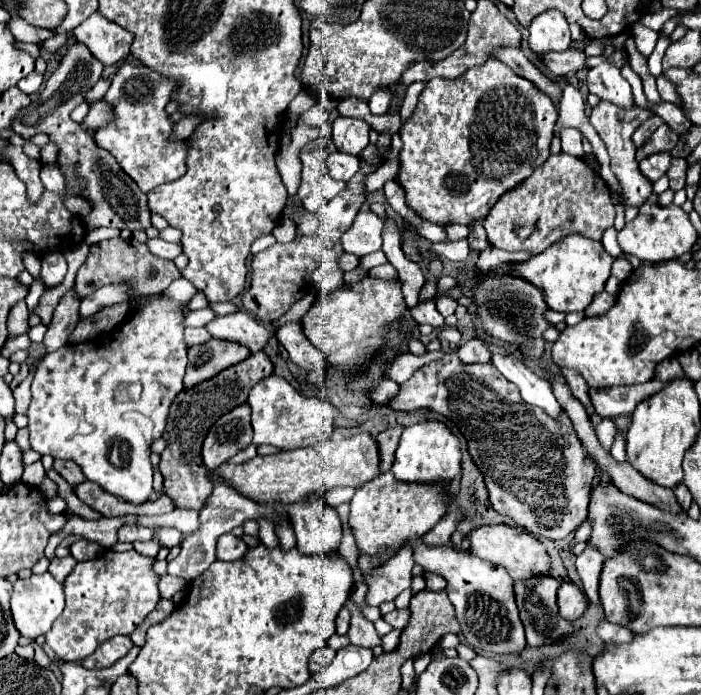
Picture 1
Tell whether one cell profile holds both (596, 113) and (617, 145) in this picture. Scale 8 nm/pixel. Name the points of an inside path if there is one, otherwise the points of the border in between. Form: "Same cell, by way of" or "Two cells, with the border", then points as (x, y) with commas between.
Same cell, by way of (608, 129)

